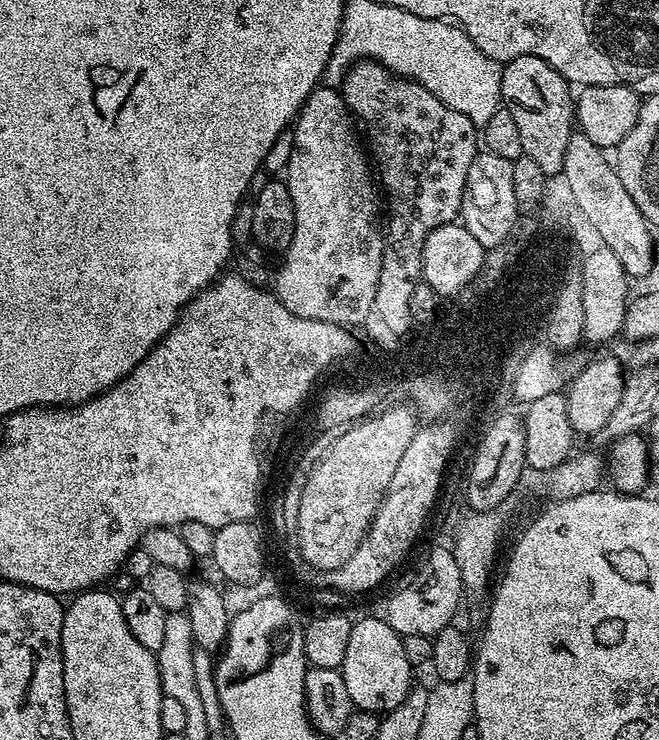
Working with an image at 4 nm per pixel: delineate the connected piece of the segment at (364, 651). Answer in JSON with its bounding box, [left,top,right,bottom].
[339,616,414,714]

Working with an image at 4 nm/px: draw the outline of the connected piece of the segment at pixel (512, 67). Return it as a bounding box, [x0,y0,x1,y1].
[500,56,574,177]

